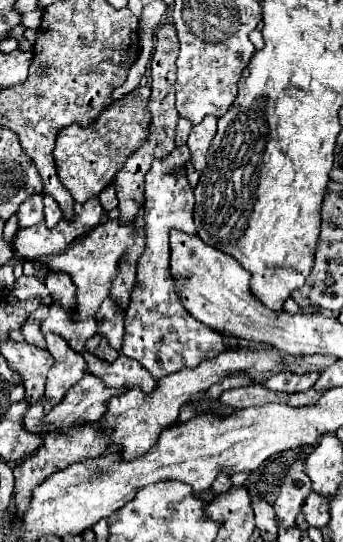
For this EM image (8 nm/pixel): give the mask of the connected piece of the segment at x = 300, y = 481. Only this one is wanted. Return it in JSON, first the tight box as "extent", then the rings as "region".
{"extent":[274,459,312,525],"region":[[[296,459],[284,479],[282,491],[274,503],[274,509],[278,513],[278,523],[280,525],[292,525],[296,521],[296,515],[302,509],[304,499],[312,491],[312,481],[304,473],[304,461]]]}

